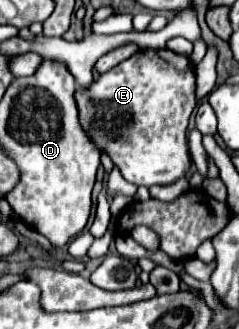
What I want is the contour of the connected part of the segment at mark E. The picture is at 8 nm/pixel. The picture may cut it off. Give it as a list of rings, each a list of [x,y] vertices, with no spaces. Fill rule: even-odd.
[[[143,49],[125,59],[121,65],[103,73],[89,91],[77,87],[79,121],[93,137],[99,149],[105,149],[111,161],[119,167],[125,181],[135,185],[171,185],[185,177],[191,169],[191,155],[187,145],[187,117],[193,111],[195,99],[195,67],[189,57],[181,57],[169,49]]]

